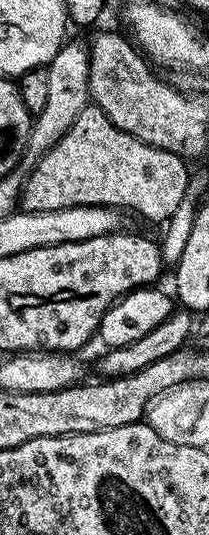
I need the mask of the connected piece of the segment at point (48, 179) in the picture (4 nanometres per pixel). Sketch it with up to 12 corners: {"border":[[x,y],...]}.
{"border":[[84,109],[21,186],[27,213],[80,205],[165,223],[186,158]]}

